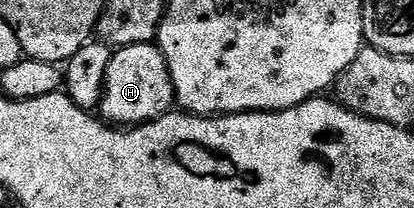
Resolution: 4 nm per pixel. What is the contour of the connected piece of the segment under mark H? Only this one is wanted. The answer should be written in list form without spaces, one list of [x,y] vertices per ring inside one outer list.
[[[156,43],[130,45],[113,50],[110,69],[106,69],[104,100],[100,102],[99,114],[109,124],[123,128],[149,123],[173,110],[176,103],[174,85],[166,57]]]

